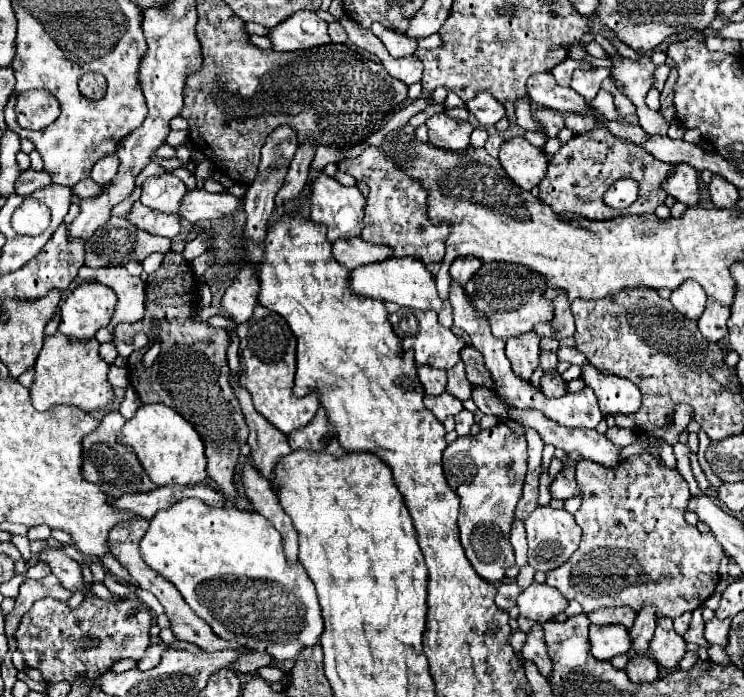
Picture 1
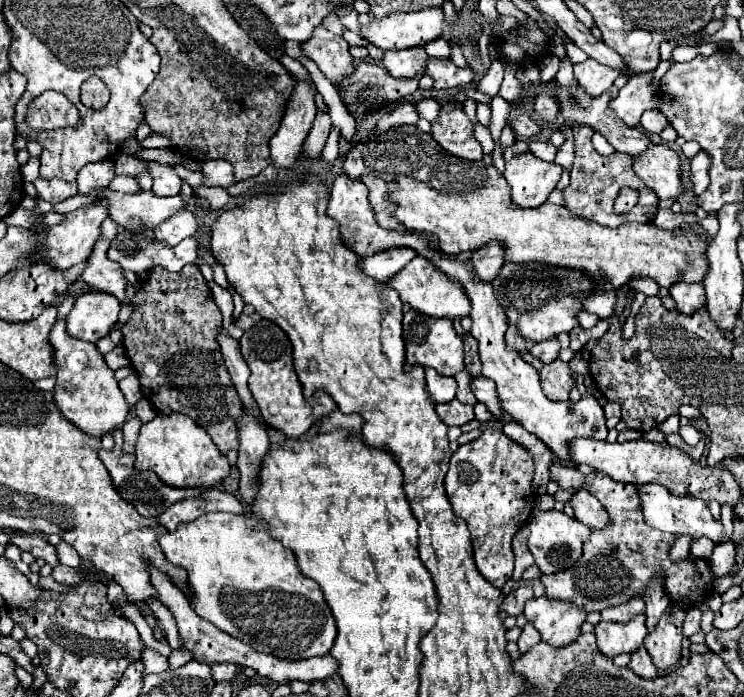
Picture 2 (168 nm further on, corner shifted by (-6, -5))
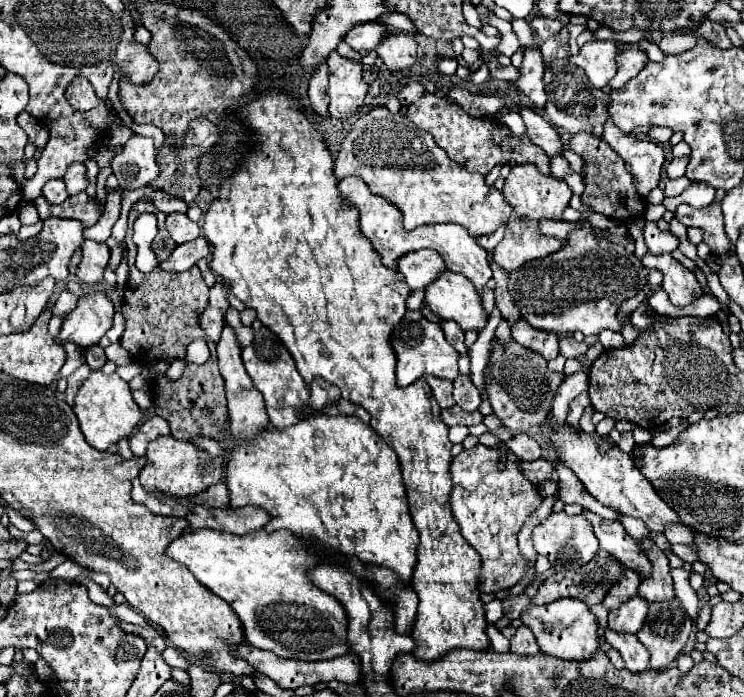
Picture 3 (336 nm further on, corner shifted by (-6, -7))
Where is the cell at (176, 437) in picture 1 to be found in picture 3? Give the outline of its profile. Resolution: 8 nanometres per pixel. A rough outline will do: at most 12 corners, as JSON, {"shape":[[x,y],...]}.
{"shape":[[190,441],[148,443],[138,479],[188,497],[224,479],[224,459]]}

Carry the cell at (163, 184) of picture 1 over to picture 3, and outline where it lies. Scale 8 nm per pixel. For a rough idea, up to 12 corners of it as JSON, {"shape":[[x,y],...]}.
{"shape":[[134,135],[114,157],[120,187],[158,179],[152,139]]}

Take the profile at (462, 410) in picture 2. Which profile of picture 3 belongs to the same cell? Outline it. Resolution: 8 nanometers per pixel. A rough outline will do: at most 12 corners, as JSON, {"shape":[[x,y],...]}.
{"shape":[[458,405],[442,411],[442,421],[454,425],[478,425],[484,415],[468,413]]}

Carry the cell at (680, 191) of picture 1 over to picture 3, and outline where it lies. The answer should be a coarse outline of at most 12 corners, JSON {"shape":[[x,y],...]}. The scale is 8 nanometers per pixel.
{"shape":[[610,119],[604,141],[626,161],[640,195],[658,187],[662,147],[622,133]]}

